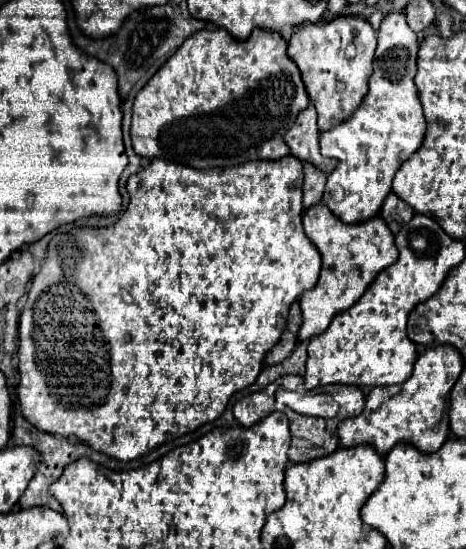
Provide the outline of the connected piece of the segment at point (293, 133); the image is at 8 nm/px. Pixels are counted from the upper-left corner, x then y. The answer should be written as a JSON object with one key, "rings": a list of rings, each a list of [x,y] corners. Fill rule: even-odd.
{"rings":[[[313,104],[299,112],[295,126],[285,134],[285,142],[289,144],[295,158],[299,158],[301,162],[311,162],[327,174],[337,166],[335,158],[325,158],[319,152],[319,128]]]}

